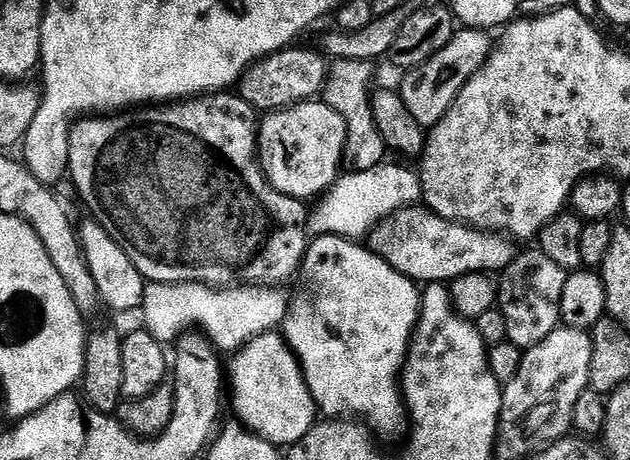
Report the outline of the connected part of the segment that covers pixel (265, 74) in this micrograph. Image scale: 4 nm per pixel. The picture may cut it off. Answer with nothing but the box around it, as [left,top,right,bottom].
[237,47,329,114]

